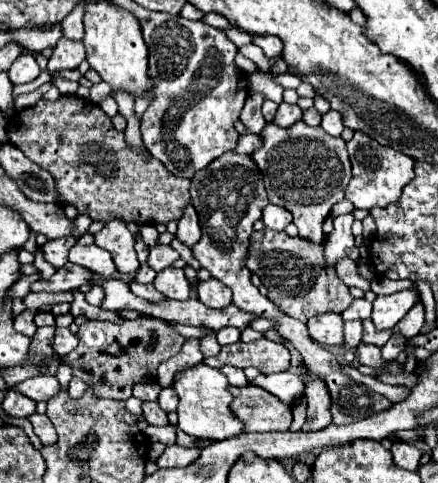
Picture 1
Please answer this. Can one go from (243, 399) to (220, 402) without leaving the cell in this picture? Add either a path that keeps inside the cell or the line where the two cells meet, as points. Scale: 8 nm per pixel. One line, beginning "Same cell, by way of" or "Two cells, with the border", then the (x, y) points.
Two cells, with the border (229, 385), (230, 394), (232, 394), (233, 396), (231, 409), (234, 411), (234, 414), (236, 414), (236, 416), (244, 423), (245, 433)

